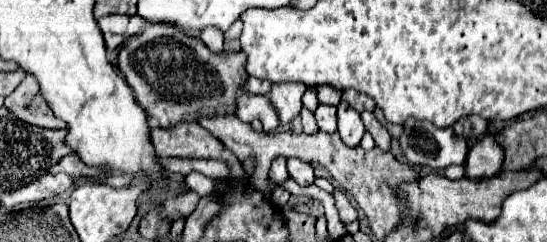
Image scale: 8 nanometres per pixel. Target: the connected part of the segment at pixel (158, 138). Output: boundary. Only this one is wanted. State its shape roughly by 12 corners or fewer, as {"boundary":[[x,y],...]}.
{"boundary":[[196,122],[150,128],[158,158],[214,158],[242,180],[238,158]]}

